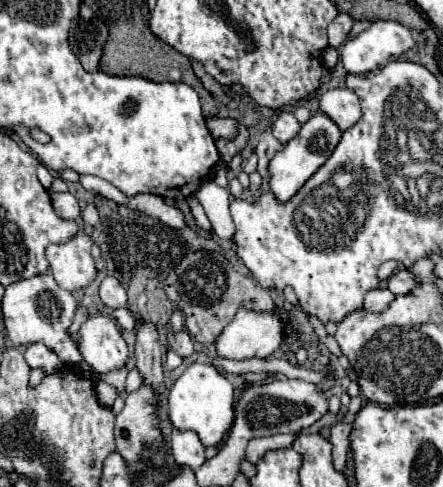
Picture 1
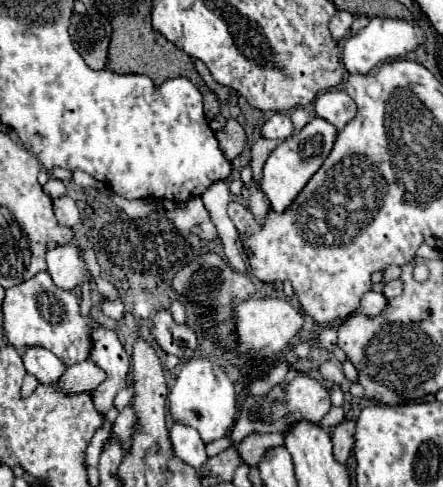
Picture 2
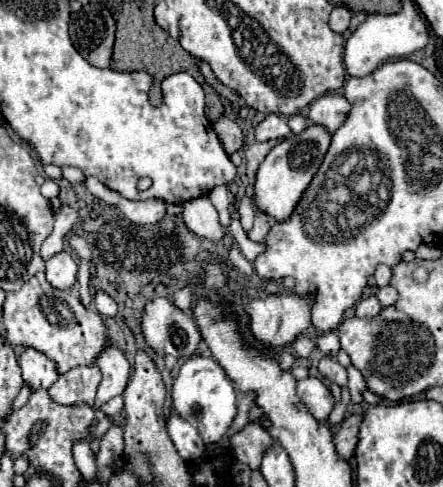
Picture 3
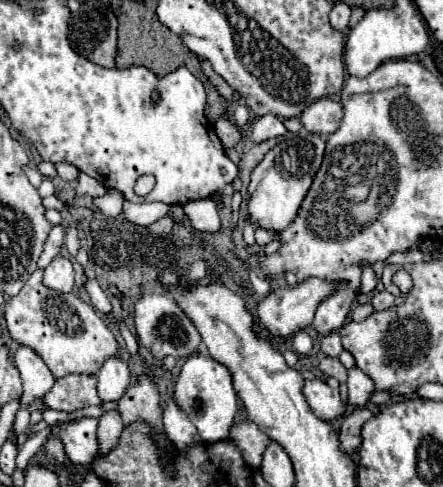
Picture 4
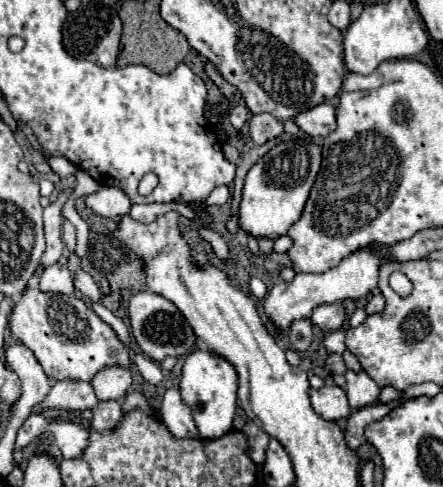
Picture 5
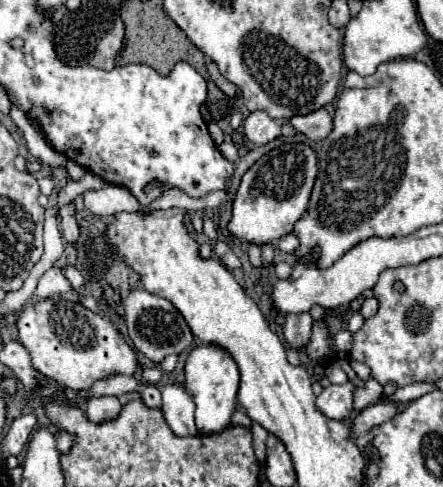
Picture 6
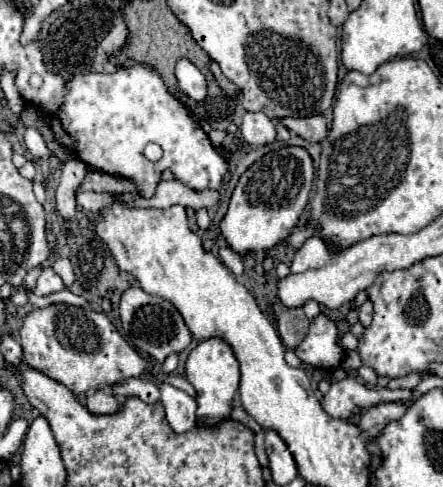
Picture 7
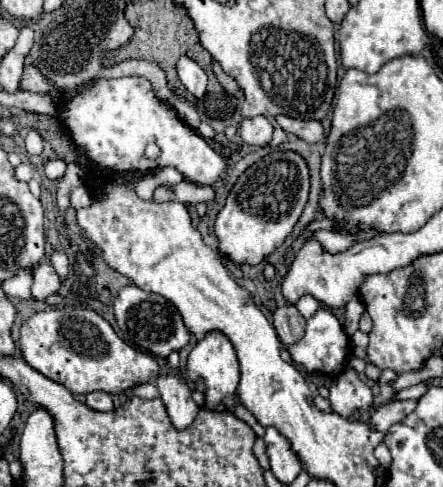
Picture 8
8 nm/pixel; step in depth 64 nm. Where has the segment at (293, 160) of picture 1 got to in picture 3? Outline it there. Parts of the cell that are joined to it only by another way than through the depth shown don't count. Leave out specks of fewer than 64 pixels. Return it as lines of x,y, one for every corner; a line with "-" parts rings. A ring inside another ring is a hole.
310,124
304,132
284,138
278,146
274,146
264,158
256,176
256,184
254,184
256,206
262,212
272,214
274,220
286,220
292,214
292,208
298,204
304,188
308,188
312,176
320,168
324,154
328,152
330,138
332,136
324,126

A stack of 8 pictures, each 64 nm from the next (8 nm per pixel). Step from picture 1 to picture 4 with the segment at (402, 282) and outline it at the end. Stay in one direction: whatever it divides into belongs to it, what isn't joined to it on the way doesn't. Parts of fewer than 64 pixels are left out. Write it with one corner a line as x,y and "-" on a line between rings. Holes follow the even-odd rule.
382,290
382,292
376,292
376,296
372,298
372,304
374,304
374,310
386,310
394,304
400,304
400,300
396,296
392,296
388,290

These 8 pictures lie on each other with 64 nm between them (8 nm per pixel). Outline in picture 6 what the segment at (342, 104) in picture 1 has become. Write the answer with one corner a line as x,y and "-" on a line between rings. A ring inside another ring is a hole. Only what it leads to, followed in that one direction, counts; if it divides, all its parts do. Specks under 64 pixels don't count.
326,108
314,110
312,114
306,114
306,116
294,116
294,118
290,118
290,124
298,132
302,132
304,136
308,136
314,142
316,140
324,140
332,132
332,128
334,128
332,116
328,114

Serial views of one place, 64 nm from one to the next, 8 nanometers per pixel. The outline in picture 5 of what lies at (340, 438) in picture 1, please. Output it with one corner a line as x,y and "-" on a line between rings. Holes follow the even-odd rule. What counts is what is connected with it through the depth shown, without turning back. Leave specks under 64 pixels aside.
372,404
372,406
366,406
366,408
354,410
350,414
348,422
346,422
346,428
344,428
344,438
346,438
348,448
356,450
358,446
362,446
366,442
364,428
370,422
376,422
376,420
384,418
388,412
390,412
388,404

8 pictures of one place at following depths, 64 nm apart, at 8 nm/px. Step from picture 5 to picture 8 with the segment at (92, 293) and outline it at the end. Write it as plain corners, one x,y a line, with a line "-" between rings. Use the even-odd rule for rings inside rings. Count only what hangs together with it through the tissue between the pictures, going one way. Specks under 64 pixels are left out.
56,252
56,254
50,256
50,262
52,262
52,266
56,268
58,276
60,276
62,280
66,280
66,278
68,278
68,258
66,258
66,254
64,254
64,252

